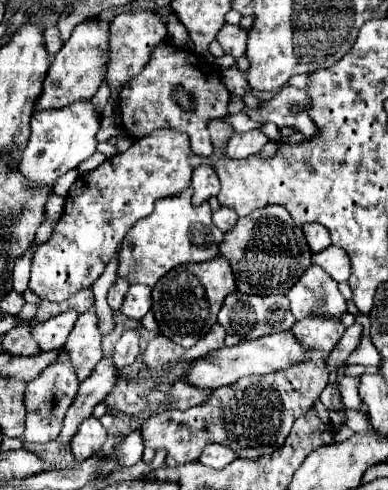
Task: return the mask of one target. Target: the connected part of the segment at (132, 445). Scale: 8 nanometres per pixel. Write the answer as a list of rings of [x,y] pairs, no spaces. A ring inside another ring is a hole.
[[[135,429],[135,431],[131,431],[125,439],[123,439],[123,443],[119,443],[109,455],[101,455],[101,461],[107,461],[107,459],[115,459],[115,461],[119,461],[119,463],[123,463],[123,465],[135,465],[137,461],[141,461],[141,457],[143,457],[143,449],[145,449],[145,443],[143,443],[143,437],[141,437],[141,431],[139,429]]]

